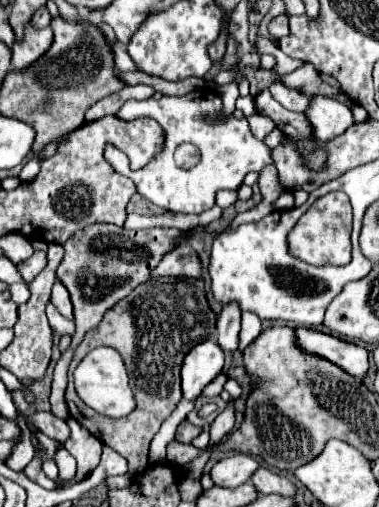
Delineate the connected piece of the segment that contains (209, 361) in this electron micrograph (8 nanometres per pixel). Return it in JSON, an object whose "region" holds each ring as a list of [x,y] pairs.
{"region":[[[204,340],[196,344],[184,358],[182,378],[184,378],[184,398],[196,398],[206,384],[210,384],[224,368],[225,354],[222,348],[212,342]]]}

